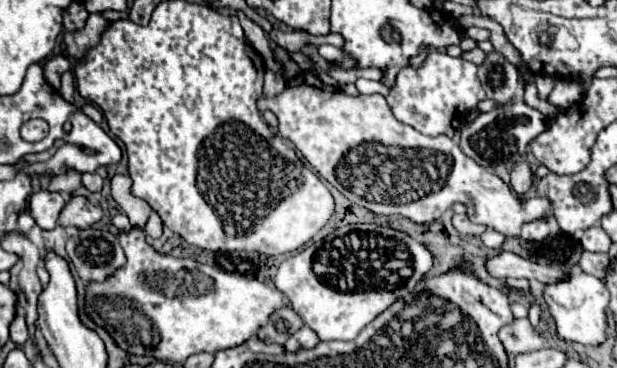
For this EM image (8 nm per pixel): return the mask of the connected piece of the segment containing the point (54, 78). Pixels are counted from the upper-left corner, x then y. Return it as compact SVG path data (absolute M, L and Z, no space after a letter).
M58 55L58 57L52 57L52 59L48 59L48 61L44 63L44 77L46 77L46 81L48 81L54 89L60 89L60 75L62 75L64 71L68 71L68 69L70 69L68 59L62 57L62 55Z

